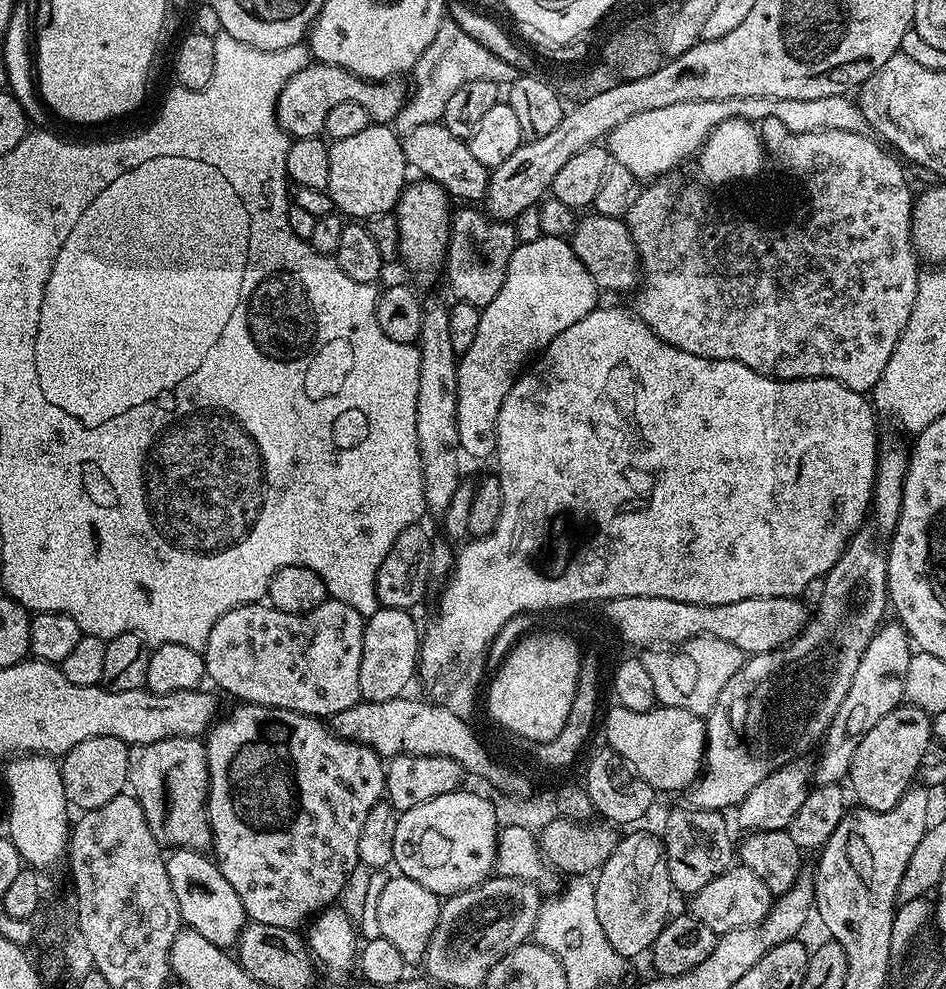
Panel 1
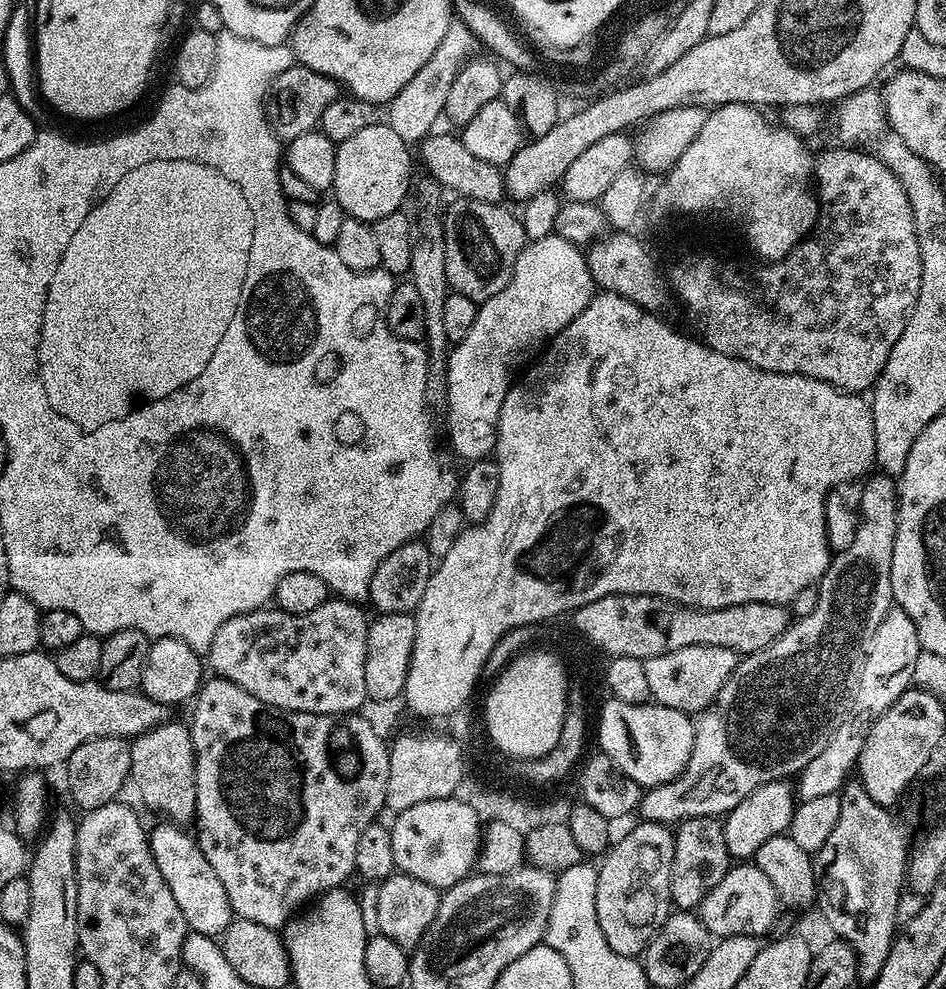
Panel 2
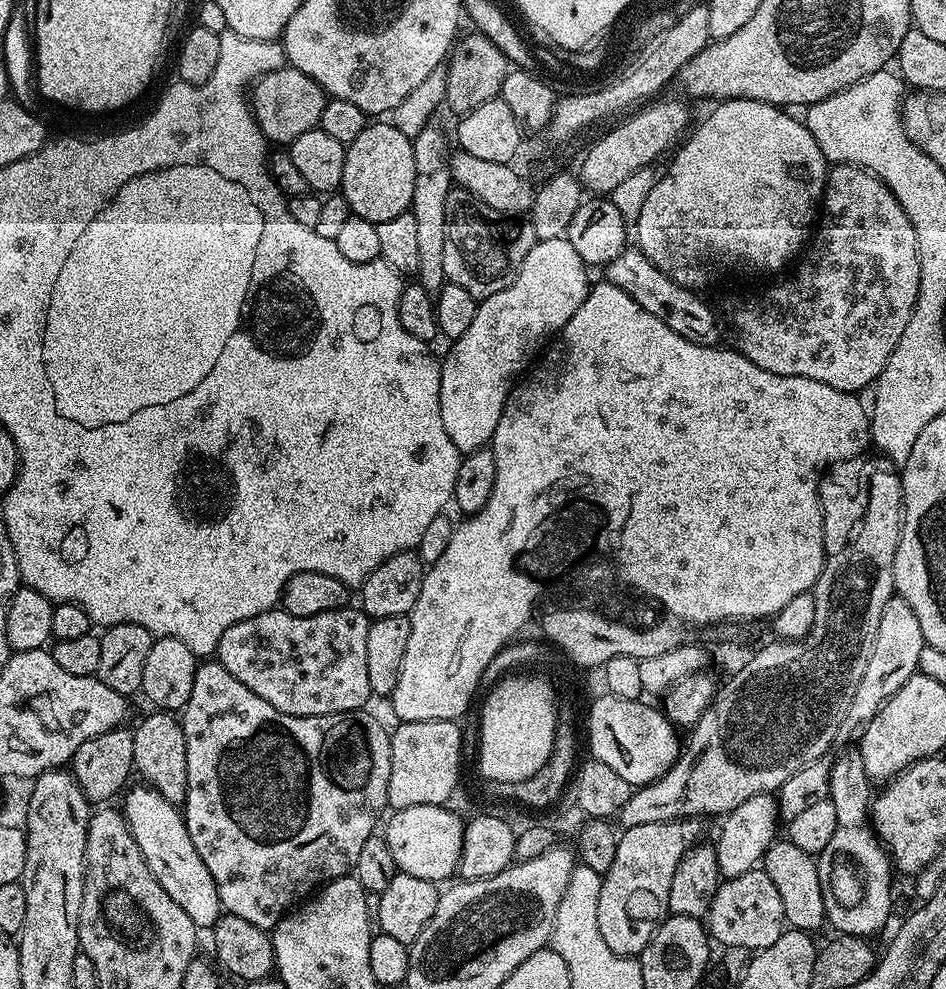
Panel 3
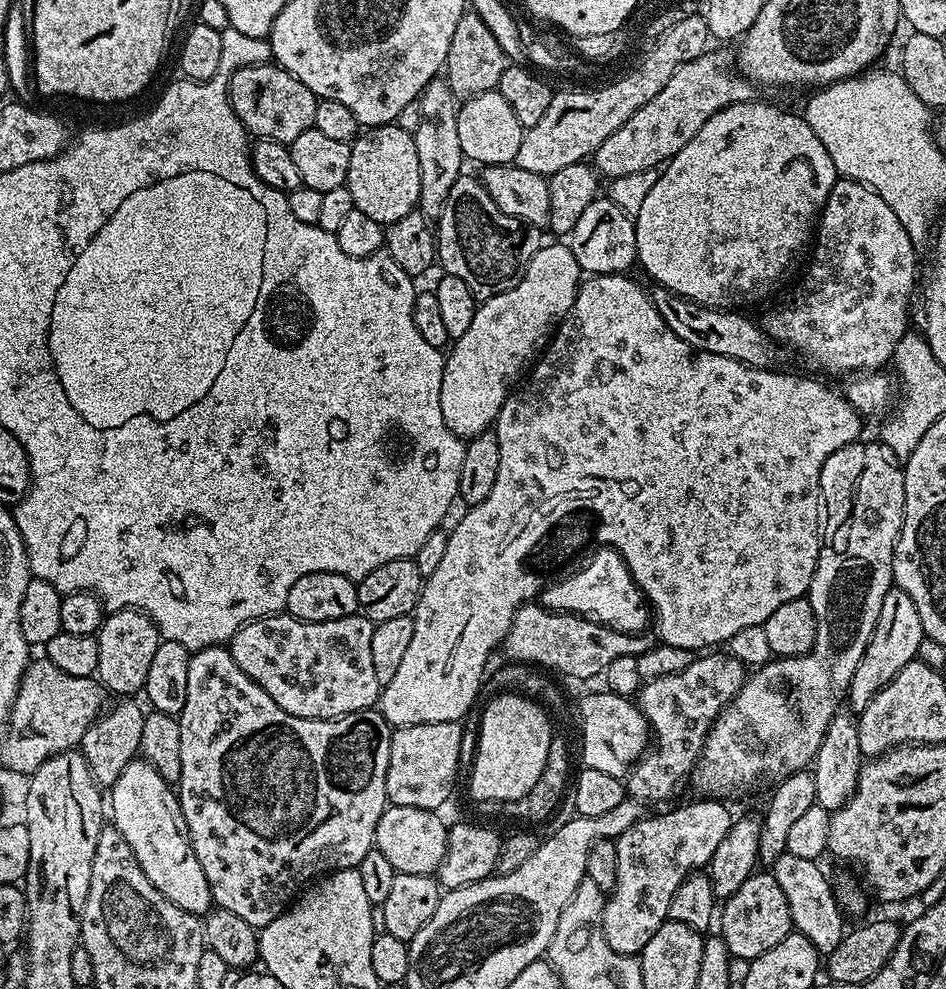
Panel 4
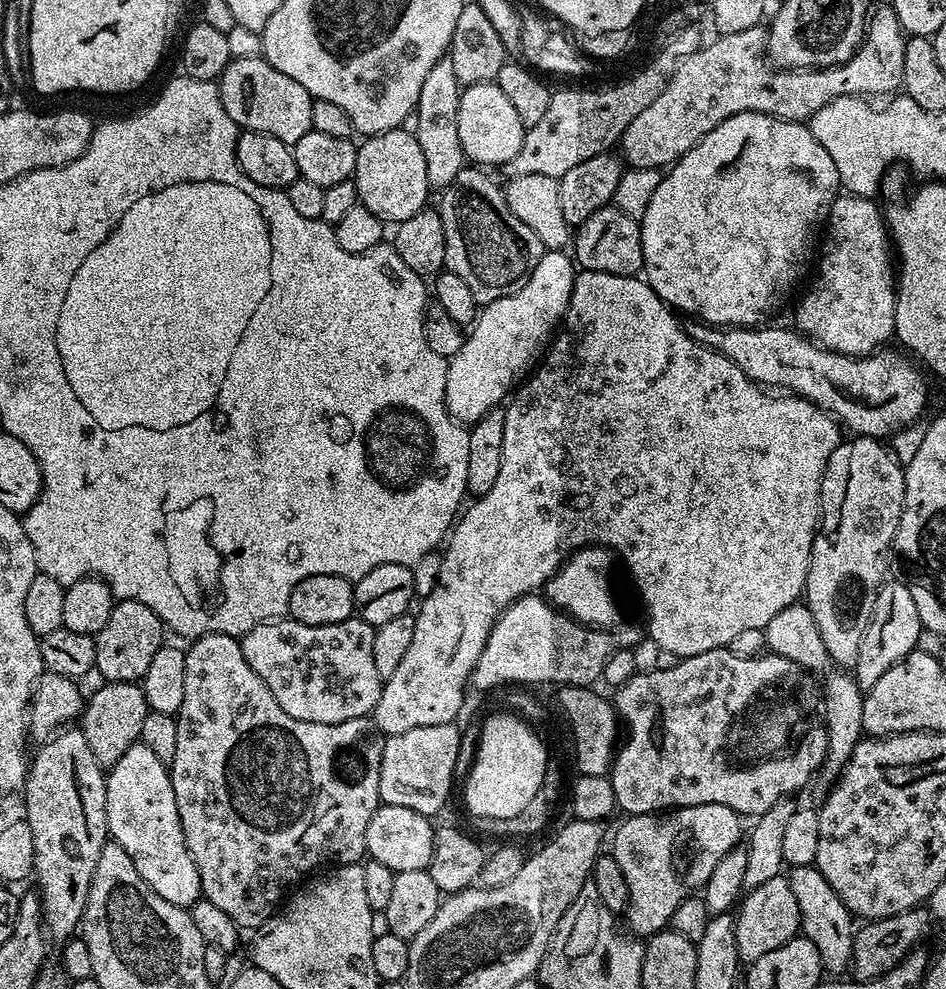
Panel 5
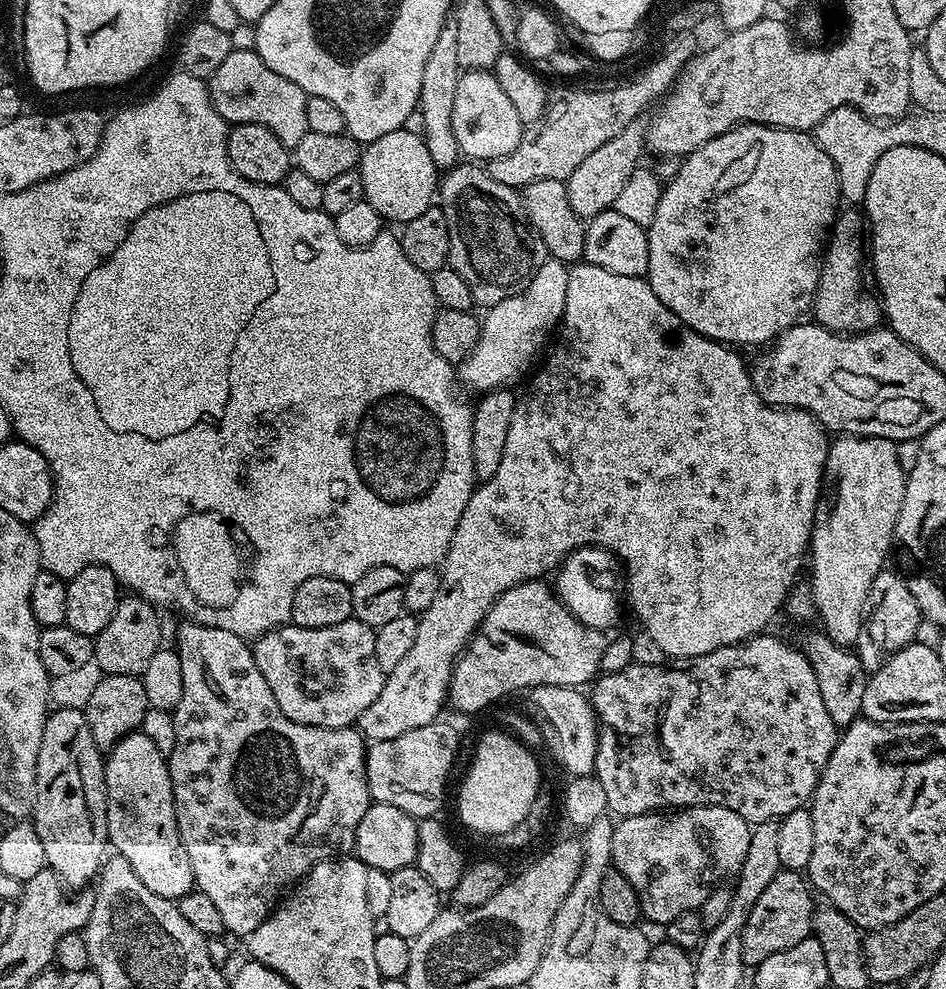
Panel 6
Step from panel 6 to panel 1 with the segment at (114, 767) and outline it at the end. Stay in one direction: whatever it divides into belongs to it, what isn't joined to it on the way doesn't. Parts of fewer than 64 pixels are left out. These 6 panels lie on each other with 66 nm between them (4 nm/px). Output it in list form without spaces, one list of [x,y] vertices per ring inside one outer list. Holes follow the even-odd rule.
[[[191,848],[175,849],[167,857],[170,886],[174,898],[178,902],[180,919],[187,927],[198,930],[205,938],[210,938],[214,946],[225,950],[231,949],[240,938],[246,917],[242,898],[234,894],[234,886],[222,878],[222,870],[216,865],[215,859],[208,860],[203,851]]]

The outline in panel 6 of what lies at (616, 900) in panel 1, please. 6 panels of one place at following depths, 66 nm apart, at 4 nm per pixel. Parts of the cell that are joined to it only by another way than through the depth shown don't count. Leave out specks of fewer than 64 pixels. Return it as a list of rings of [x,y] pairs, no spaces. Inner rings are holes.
[[[722,806],[647,812],[637,816],[625,816],[619,823],[612,829],[612,864],[615,871],[622,873],[626,882],[634,886],[643,919],[653,920],[660,926],[674,922],[674,918],[682,914],[699,910],[713,888],[727,881],[724,880],[727,876],[732,878],[739,873],[752,833],[752,828],[741,816]]]

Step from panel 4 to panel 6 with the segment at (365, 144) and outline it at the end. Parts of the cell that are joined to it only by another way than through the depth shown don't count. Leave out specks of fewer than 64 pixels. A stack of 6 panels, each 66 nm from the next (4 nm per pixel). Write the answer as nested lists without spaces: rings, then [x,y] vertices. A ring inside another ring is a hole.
[[[408,126],[399,128],[363,145],[358,165],[364,201],[374,206],[385,221],[392,223],[393,220],[396,226],[410,223],[422,214],[422,210],[433,207],[438,192],[438,170],[434,158],[430,158],[430,150],[426,150],[423,135],[410,129]]]

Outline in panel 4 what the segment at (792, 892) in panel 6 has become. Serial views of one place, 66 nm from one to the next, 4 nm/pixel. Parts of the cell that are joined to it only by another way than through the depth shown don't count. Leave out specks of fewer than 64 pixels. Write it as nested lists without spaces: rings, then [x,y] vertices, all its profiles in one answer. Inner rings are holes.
[[[768,870],[753,872],[732,896],[723,901],[718,912],[718,935],[726,942],[728,953],[737,961],[747,962],[766,954],[770,946],[778,946],[778,942],[782,942],[791,931],[793,926],[786,894],[782,894],[778,882]]]

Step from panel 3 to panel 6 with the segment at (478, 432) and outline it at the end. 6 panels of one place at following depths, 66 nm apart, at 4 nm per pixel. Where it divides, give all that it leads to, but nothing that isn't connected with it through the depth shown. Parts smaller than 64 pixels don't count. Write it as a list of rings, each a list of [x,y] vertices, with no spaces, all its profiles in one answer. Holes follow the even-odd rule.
[[[545,259],[534,278],[530,278],[526,290],[491,305],[485,311],[488,313],[483,313],[478,342],[458,368],[458,380],[465,389],[473,388],[476,394],[493,392],[496,388],[511,385],[511,380],[516,380],[519,376],[529,375],[530,369],[537,363],[538,357],[545,351],[550,337],[564,318],[568,269],[569,265],[560,260]]]

